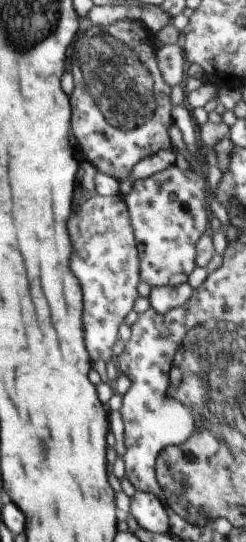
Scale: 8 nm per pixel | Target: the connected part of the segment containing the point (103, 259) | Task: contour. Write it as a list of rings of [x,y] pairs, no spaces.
[[[97,193],[95,195],[79,208],[79,212],[75,212],[69,218],[69,236],[73,238],[71,270],[73,270],[73,274],[77,274],[81,286],[83,286],[83,298],[85,298],[85,310],[83,310],[85,346],[87,346],[93,360],[108,362],[114,360],[113,346],[120,338],[117,334],[119,325],[123,322],[125,316],[131,310],[134,310],[134,304],[138,297],[140,255],[131,226],[129,209],[123,196],[102,197]]]

